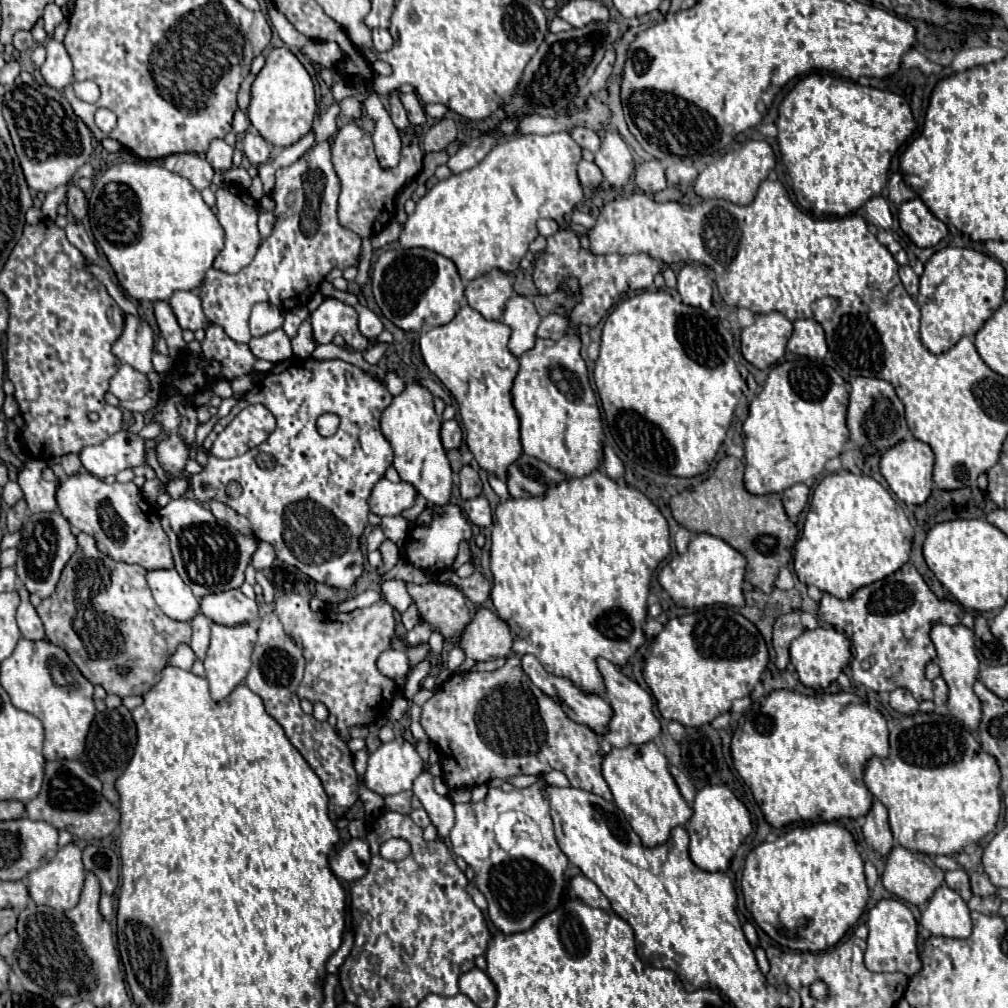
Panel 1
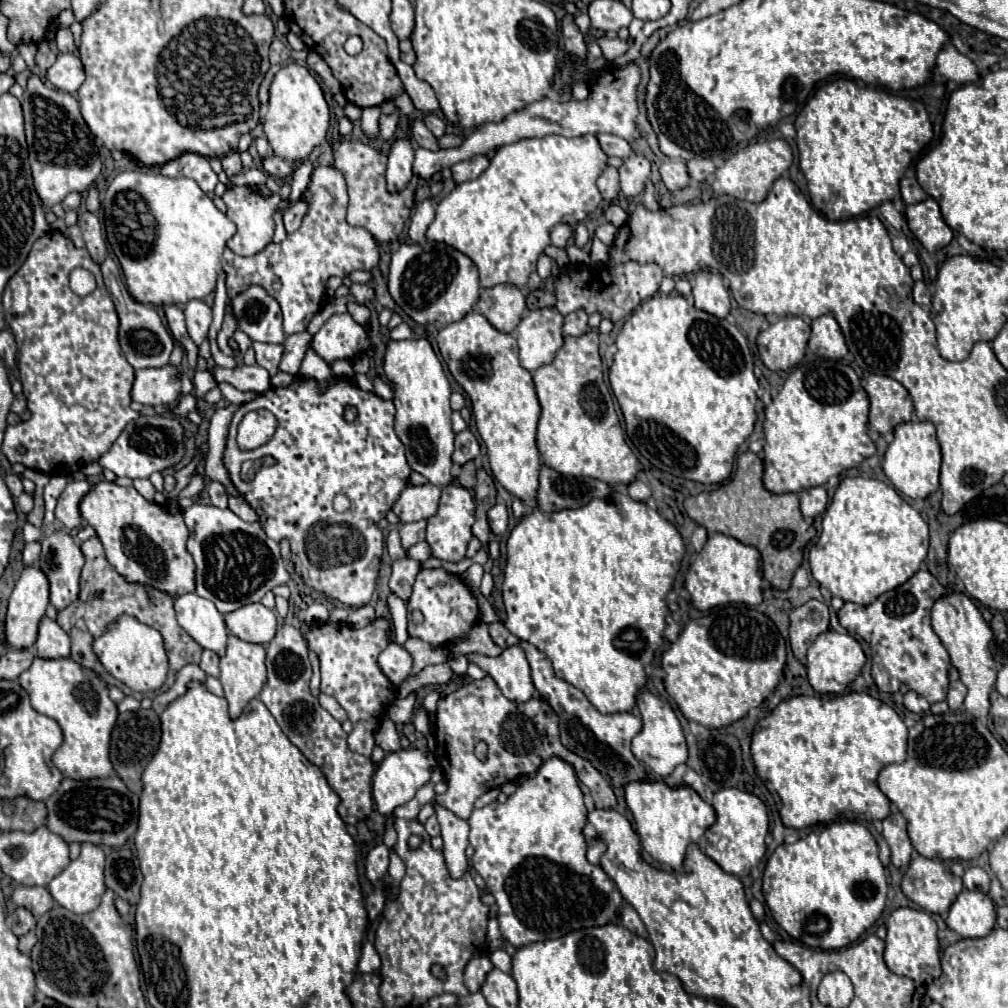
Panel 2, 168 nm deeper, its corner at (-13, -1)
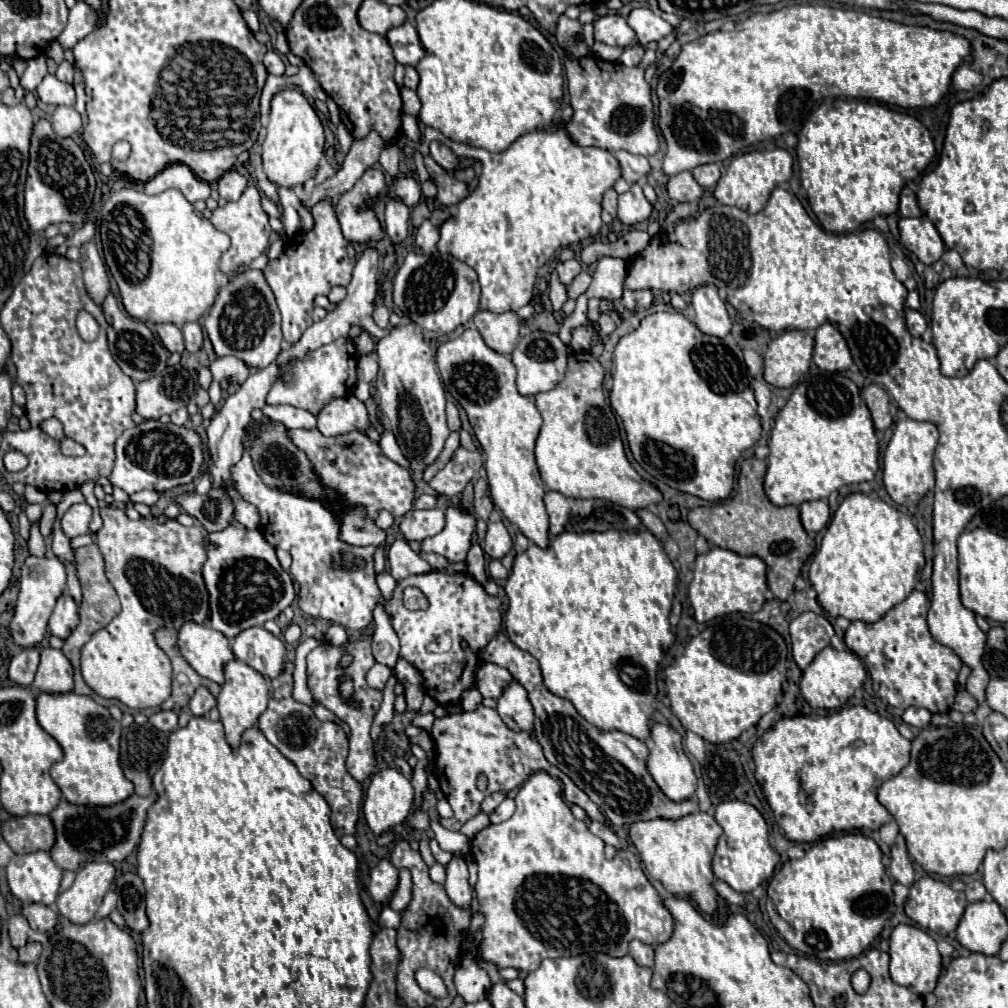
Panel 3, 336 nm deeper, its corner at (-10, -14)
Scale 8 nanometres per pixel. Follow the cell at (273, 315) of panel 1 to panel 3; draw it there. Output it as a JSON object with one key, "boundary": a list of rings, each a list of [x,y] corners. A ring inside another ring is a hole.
{"boundary":[[[249,268],[245,272],[229,276],[227,284],[219,290],[219,296],[211,306],[203,326],[217,356],[235,356],[249,368],[263,370],[281,352],[281,314],[261,270]]]}

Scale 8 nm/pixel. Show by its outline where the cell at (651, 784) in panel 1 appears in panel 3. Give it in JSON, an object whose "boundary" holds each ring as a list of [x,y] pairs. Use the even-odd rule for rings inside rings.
{"boundary":[[[693,812],[679,820],[651,820],[651,822],[635,822],[629,830],[629,838],[645,864],[645,870],[651,878],[659,880],[663,888],[679,898],[691,898],[699,912],[719,918],[719,896],[713,888],[715,876],[711,870],[713,854],[723,828],[717,820],[705,812]]]}

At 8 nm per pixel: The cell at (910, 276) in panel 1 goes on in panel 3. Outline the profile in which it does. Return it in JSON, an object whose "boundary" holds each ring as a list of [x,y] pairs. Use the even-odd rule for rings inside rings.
{"boundary":[[[905,310],[905,320],[907,320],[907,328],[909,328],[911,336],[917,336],[917,338],[923,336],[923,332],[927,328],[927,322],[917,310]]]}

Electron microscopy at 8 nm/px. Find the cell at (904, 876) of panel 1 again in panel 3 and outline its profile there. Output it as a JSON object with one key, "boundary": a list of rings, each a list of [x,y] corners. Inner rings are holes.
{"boundary":[[[923,876],[911,886],[905,914],[921,928],[947,936],[957,928],[967,904],[963,892],[955,892],[949,884]]]}

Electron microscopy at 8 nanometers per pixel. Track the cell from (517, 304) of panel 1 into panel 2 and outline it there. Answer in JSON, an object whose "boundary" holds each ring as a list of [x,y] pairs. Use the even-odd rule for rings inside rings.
{"boundary":[[[552,309],[530,311],[516,327],[516,339],[520,349],[520,363],[528,371],[550,363],[556,351],[562,347],[562,315]]]}

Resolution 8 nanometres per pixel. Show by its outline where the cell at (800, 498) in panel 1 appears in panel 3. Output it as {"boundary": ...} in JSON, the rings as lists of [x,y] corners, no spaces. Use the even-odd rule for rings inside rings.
{"boundary":[[[815,500],[815,502],[803,502],[799,506],[801,510],[801,522],[807,532],[819,532],[827,526],[831,512],[829,504],[825,500]]]}

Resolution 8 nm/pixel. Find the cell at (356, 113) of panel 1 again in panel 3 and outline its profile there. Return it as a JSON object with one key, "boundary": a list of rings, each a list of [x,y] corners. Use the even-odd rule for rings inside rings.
{"boundary":[[[387,146],[383,152],[381,152],[381,158],[379,158],[379,164],[383,166],[383,170],[395,180],[399,176],[399,148],[397,146]]]}

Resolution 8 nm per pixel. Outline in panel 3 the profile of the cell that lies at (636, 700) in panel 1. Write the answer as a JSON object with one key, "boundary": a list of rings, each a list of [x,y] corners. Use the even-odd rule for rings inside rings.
{"boundary":[[[653,724],[651,728],[651,754],[647,758],[647,770],[653,776],[653,780],[657,782],[657,786],[661,788],[661,792],[673,800],[673,802],[681,802],[681,800],[689,800],[695,798],[697,792],[697,776],[693,774],[693,766],[691,760],[685,756],[683,746],[681,746],[681,736],[667,724]]]}

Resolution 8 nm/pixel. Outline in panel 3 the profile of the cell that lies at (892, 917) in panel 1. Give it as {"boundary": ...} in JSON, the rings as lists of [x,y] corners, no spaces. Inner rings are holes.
{"boundary":[[[899,924],[889,940],[889,956],[891,956],[891,978],[895,984],[907,986],[921,996],[933,992],[937,978],[941,974],[941,954],[937,950],[937,942],[921,928],[909,926],[909,924]]]}

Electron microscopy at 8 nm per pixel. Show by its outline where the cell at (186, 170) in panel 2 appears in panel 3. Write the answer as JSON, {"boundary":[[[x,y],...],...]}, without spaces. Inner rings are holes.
{"boundary":[[[169,164],[167,168],[163,168],[143,186],[143,192],[161,194],[167,188],[177,188],[189,202],[209,198],[209,184],[199,180],[185,164]]]}

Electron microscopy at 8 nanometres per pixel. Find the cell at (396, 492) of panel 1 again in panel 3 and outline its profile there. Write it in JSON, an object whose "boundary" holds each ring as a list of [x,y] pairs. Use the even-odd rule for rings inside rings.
{"boundary":[[[441,508],[431,510],[409,510],[403,516],[401,532],[407,540],[419,540],[423,542],[429,536],[435,536],[445,526],[445,512]]]}

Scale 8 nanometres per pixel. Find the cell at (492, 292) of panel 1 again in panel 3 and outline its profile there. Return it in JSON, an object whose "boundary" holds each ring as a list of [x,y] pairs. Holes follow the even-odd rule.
{"boundary":[[[479,310],[475,314],[473,322],[475,322],[479,334],[483,336],[485,344],[499,354],[511,354],[519,342],[521,322],[519,322],[517,314],[513,314],[513,312],[495,314],[495,312]]]}

